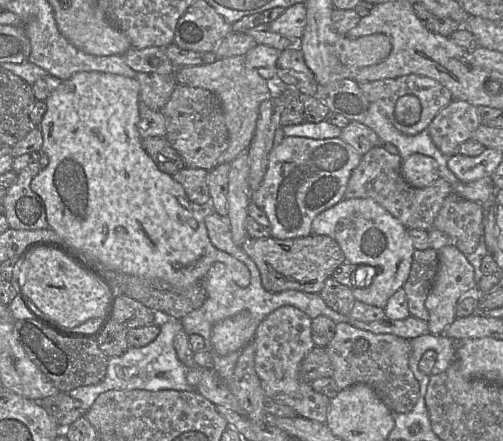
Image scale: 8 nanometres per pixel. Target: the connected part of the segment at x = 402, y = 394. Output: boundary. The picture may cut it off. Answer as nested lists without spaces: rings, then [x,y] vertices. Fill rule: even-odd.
[[[338,323],[333,339],[325,347],[333,368],[332,378],[339,390],[358,383],[367,384],[392,412],[408,413],[416,405],[420,393],[419,383],[409,367],[410,341]]]

